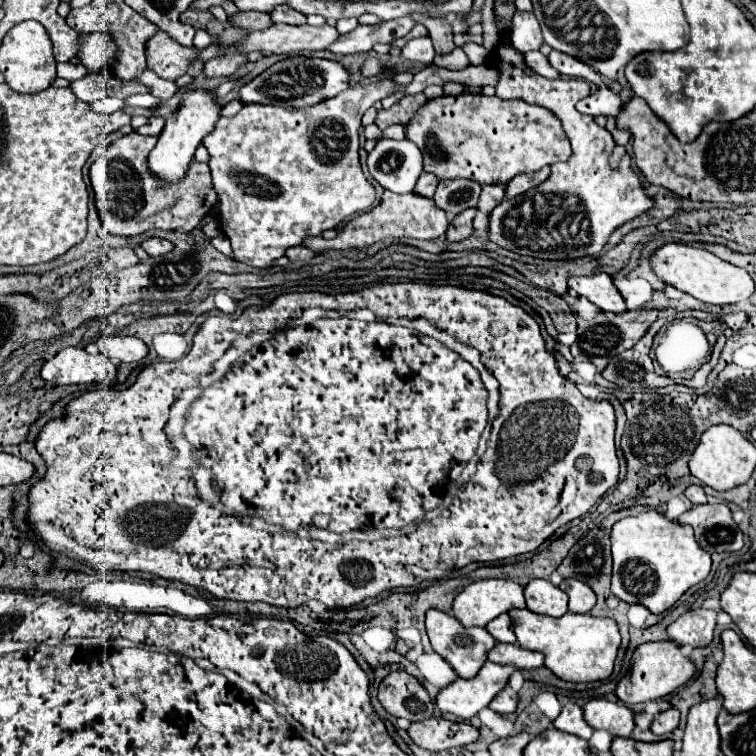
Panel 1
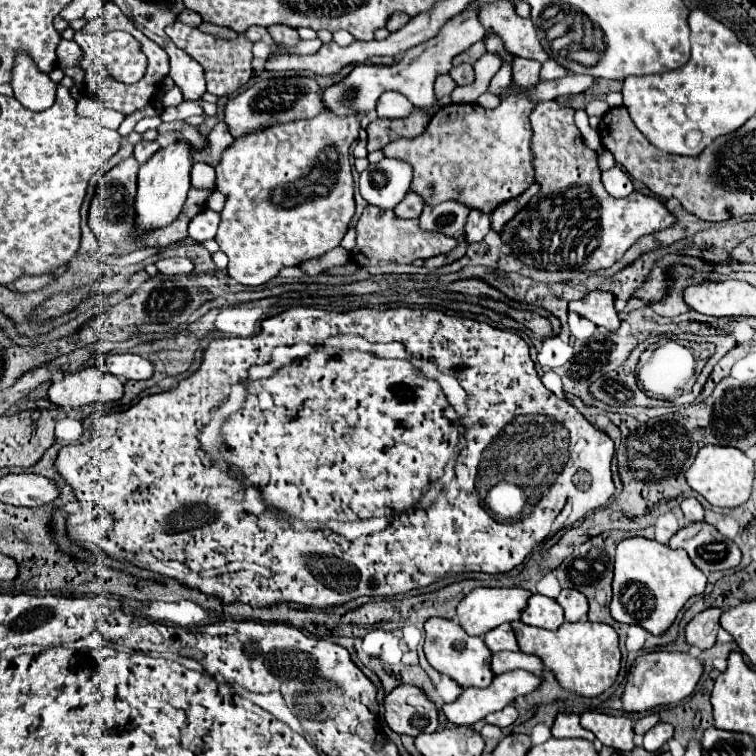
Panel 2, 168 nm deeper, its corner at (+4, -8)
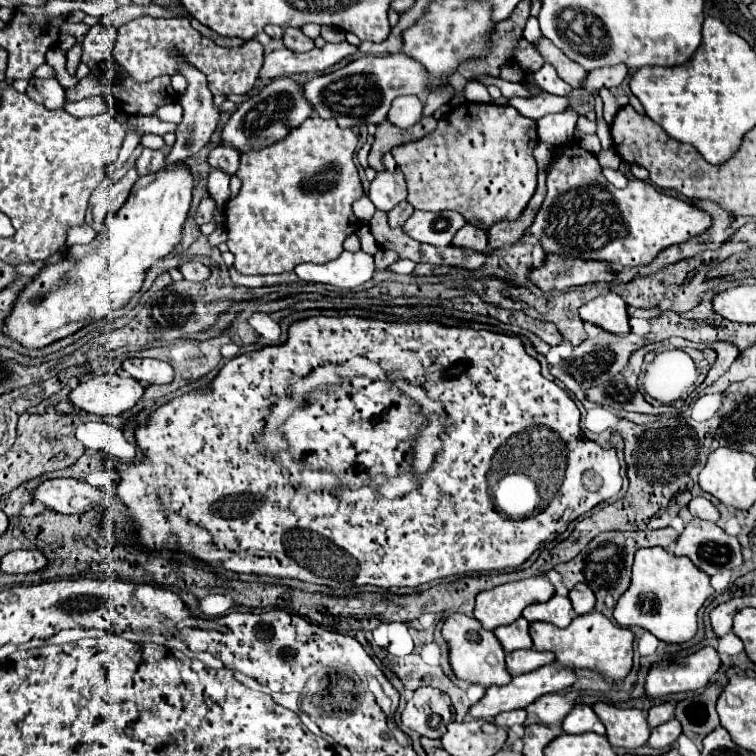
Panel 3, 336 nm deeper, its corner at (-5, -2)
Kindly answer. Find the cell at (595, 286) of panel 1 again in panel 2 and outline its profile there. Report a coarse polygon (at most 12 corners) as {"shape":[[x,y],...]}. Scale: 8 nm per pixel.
{"shape":[[591,291],[569,303],[569,311],[597,327],[617,331],[615,297]]}

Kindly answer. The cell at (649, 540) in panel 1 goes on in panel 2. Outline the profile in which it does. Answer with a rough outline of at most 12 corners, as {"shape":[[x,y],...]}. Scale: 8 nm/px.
{"shape":[[617,545],[611,617],[663,635],[707,577],[685,551]]}

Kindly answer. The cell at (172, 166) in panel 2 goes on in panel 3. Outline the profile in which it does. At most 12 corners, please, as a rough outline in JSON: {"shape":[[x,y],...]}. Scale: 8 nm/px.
{"shape":[[186,163],[140,177],[92,243],[20,293],[6,333],[44,347],[126,305],[178,245]]}

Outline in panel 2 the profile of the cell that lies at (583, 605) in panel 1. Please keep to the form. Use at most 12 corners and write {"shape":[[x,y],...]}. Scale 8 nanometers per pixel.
{"shape":[[563,589],[557,603],[565,609],[565,621],[587,617],[587,599],[581,591]]}

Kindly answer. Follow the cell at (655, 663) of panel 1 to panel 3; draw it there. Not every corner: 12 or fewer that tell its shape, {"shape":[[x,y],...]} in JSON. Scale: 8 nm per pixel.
{"shape":[[716,649],[654,665],[646,697],[698,691],[718,671]]}

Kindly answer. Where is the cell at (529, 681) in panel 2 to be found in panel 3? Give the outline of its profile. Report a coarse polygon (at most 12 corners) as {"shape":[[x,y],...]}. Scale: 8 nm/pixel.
{"shape":[[554,663],[492,685],[470,707],[474,719],[524,709],[568,689],[574,669]]}

